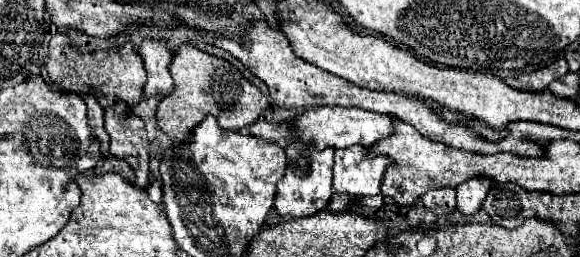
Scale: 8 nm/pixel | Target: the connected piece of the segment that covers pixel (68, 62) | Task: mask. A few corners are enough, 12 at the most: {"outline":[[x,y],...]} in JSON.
{"outline":[[51,37],[45,69],[63,93],[103,109],[143,99],[143,59],[131,43],[83,55]]}

